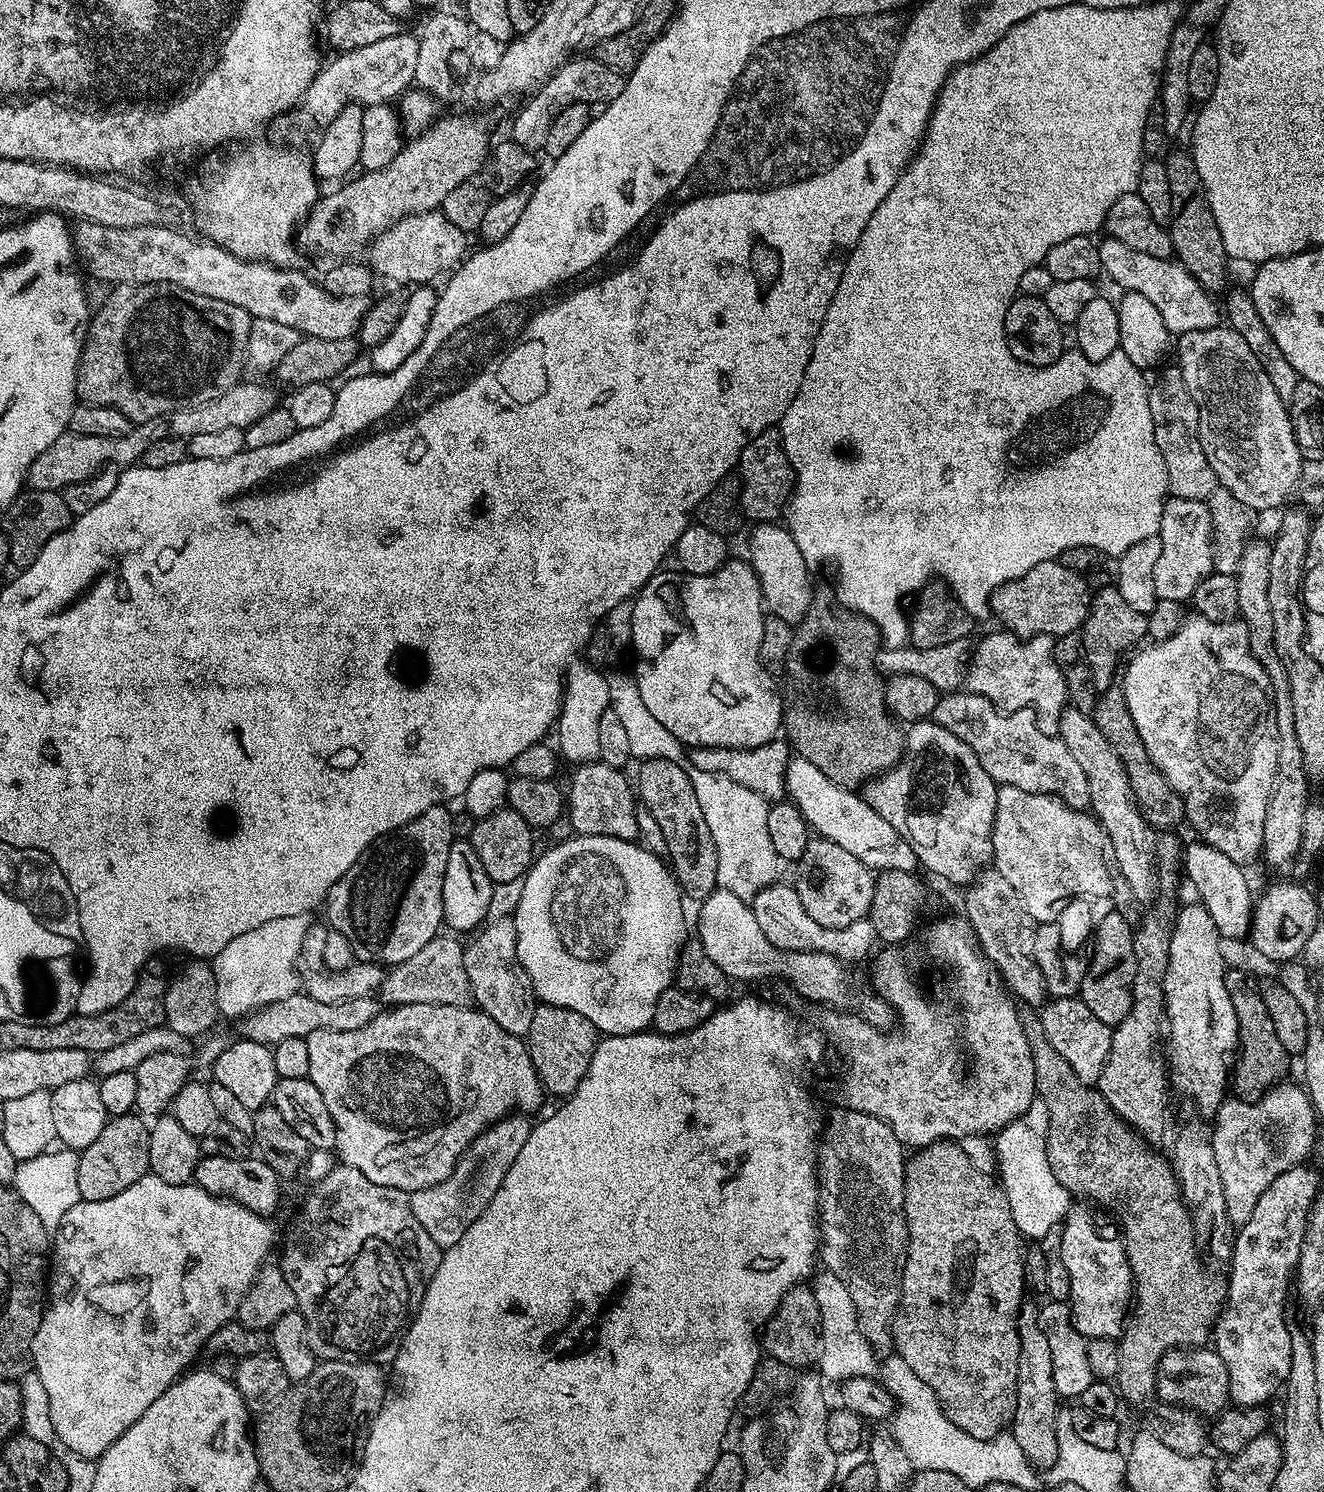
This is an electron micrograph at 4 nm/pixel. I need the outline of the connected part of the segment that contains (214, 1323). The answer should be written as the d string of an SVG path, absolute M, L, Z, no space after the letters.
M146 1175L134 1186L126 1186L122 1194L106 1198L106 1202L86 1202L70 1206L66 1218L54 1229L50 1240L50 1279L46 1284L46 1307L44 1317L34 1334L32 1343L31 1367L46 1388L46 1398L50 1404L50 1419L53 1422L55 1439L74 1454L95 1461L116 1441L174 1381L180 1379L188 1364L207 1345L210 1334L218 1326L229 1323L235 1317L242 1298L250 1290L254 1278L265 1263L264 1255L272 1244L272 1228L269 1221L256 1212L246 1210L234 1200L223 1196L212 1196L206 1190L197 1188L195 1183L171 1184L162 1178Z

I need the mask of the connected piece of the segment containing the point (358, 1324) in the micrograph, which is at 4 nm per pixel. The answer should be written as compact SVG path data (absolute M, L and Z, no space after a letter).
M337 1163L323 1178L311 1185L312 1193L304 1200L304 1205L296 1212L288 1233L284 1236L284 1249L280 1252L278 1267L290 1282L290 1290L294 1290L296 1299L296 1311L302 1314L308 1331L308 1345L314 1355L321 1361L341 1360L342 1362L366 1362L367 1364L391 1365L395 1360L398 1350L404 1341L404 1335L408 1332L408 1325L412 1323L413 1316L420 1308L422 1298L428 1289L428 1283L434 1278L434 1270L438 1270L438 1264L442 1259L442 1249L426 1229L414 1218L412 1198L409 1193L398 1190L394 1186L378 1186L378 1182L370 1182L362 1170L354 1170L349 1164Z

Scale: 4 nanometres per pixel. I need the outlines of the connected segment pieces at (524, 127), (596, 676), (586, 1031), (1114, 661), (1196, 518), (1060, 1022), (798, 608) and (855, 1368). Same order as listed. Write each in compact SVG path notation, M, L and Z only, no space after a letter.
M594 58L572 59L565 59L564 63L523 101L525 104L517 110L516 117L512 120L510 139L530 153L536 154L543 149L544 135L546 130L550 130L550 122L554 122L554 118L558 118L558 114L562 114L566 106L609 104L611 100L618 98L618 94L622 94L625 77L621 73L602 66L602 62Z
M573 659L565 669L564 697L561 700L560 716L556 721L556 746L565 761L567 759L574 762L573 765L579 766L593 763L599 757L599 723L602 714L609 707L611 702L607 675L585 659Z
M537 1003L526 1047L549 1097L567 1098L576 1093L578 1082L582 1082L586 1070L590 1070L590 1058L594 1058L597 1043L598 1033L590 1018L582 1018L582 1014L574 1014L574 1010L562 1006Z
M1114 586L1095 589L1082 635L1084 638L1084 657L1090 666L1090 674L1094 678L1094 686L1097 690L1113 687L1115 680L1112 679L1115 676L1117 679L1118 669L1121 667L1120 655L1127 648L1133 647L1132 649L1135 649L1141 643L1139 640L1148 632L1148 620L1149 617L1145 613L1130 607Z
M1169 495L1164 502L1158 535L1162 542L1162 554L1158 554L1158 563L1154 566L1156 599L1160 602L1187 601L1194 594L1198 582L1213 573L1213 526L1207 503Z
M1079 995L1049 999L1039 1009L1038 1015L1050 1046L1054 1046L1056 1053L1070 1066L1070 1070L1074 1070L1074 1074L1078 1074L1078 1078L1082 1078L1084 1084L1095 1085L1110 1054L1110 1025L1100 1021L1086 1006L1086 1002L1080 1000Z
M760 522L755 525L748 540L747 559L760 583L760 593L764 595L767 611L782 618L782 622L793 626L801 624L810 610L813 578L808 573L806 558L798 550L798 542L780 522Z
M831 1274L815 1277L814 1291L820 1311L820 1359L818 1372L825 1381L843 1382L856 1376L873 1375L876 1368L877 1353L866 1342L858 1326L858 1314L854 1310L854 1298L850 1298L847 1284L843 1284Z

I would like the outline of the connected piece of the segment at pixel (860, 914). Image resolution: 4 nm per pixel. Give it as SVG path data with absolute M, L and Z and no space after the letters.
M823 838L809 839L806 854L795 861L796 881L794 887L802 902L802 910L818 922L818 926L827 928L845 928L851 924L859 924L865 919L874 902L874 886L876 876L873 869L867 868L854 854L842 850L838 842L830 842Z

